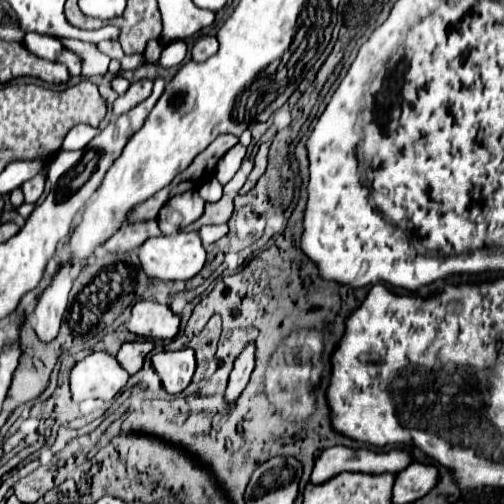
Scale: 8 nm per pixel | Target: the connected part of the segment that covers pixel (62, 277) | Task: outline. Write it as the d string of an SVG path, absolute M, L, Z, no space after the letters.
M62 266L62 270L58 270L52 276L50 286L42 292L34 308L34 332L42 344L48 344L58 336L72 282L74 282L72 268Z

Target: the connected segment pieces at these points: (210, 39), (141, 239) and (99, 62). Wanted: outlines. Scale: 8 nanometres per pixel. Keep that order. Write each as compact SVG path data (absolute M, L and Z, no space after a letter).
M204 36L204 38L200 38L194 44L194 48L192 48L192 60L194 62L202 62L202 60L210 58L216 52L218 52L218 40L214 36Z
M136 220L126 226L122 226L106 244L104 250L108 252L128 252L138 246L142 246L148 238L162 236L162 230L158 228L158 220Z
M60 39L62 44L66 44L66 48L72 50L78 56L82 56L82 78L90 78L90 76L104 76L108 72L108 64L110 58L104 56L102 52L96 50L96 46L92 43L82 42L74 39Z

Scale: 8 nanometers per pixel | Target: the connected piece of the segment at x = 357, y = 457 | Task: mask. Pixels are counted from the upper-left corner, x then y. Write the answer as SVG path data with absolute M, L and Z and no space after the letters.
M334 446L324 450L310 474L312 484L322 484L340 472L364 472L364 474L398 474L410 464L410 454L404 450L390 450L390 452L372 452L372 450L352 450L344 446Z

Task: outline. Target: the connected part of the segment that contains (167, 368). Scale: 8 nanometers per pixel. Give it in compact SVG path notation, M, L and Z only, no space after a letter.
M182 348L176 352L160 352L152 356L152 366L162 378L162 386L170 394L182 392L194 374L196 360L192 348Z

